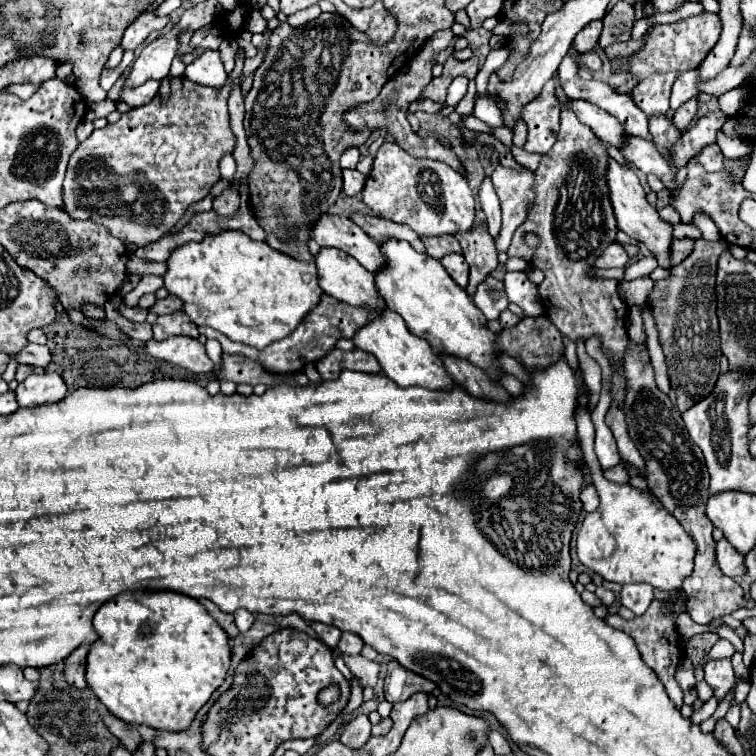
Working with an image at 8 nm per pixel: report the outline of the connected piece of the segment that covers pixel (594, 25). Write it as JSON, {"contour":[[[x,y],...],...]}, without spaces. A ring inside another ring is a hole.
{"contour":[[[595,20],[591,24],[587,24],[587,28],[583,28],[583,32],[579,32],[573,40],[573,48],[577,52],[591,52],[593,46],[597,44],[599,40],[599,34],[601,34],[601,20]]]}

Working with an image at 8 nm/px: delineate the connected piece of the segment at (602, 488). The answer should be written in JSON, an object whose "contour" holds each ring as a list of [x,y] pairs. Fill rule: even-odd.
{"contour":[[[581,394],[577,400],[579,420],[577,436],[585,454],[585,460],[591,468],[593,484],[599,494],[599,512],[597,518],[583,520],[577,532],[577,556],[593,572],[601,574],[609,582],[633,584],[645,582],[657,590],[679,592],[681,582],[693,572],[695,544],[687,532],[677,524],[677,520],[651,496],[649,490],[637,490],[633,486],[615,484],[605,480],[594,450],[595,426],[587,410],[587,398]]]}

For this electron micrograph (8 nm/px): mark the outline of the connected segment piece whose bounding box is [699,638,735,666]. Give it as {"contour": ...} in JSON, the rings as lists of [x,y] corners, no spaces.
{"contour":[[[721,638],[721,640],[719,640],[719,642],[709,650],[709,654],[699,662],[699,666],[705,666],[705,662],[709,662],[709,660],[723,660],[723,658],[731,658],[733,654],[735,654],[733,644]]]}

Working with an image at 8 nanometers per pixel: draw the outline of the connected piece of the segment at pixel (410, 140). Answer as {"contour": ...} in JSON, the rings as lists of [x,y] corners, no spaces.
{"contour":[[[441,30],[441,32],[437,32],[435,38],[431,38],[431,40],[417,52],[417,56],[413,56],[413,60],[411,60],[411,70],[409,70],[407,74],[399,74],[399,76],[391,78],[391,80],[383,86],[381,94],[379,94],[373,102],[363,104],[363,106],[359,106],[359,108],[355,108],[355,110],[349,110],[349,112],[345,114],[345,122],[351,124],[351,128],[355,128],[355,130],[367,130],[367,128],[371,128],[371,130],[381,130],[381,128],[385,128],[387,132],[393,134],[395,142],[397,142],[405,152],[411,152],[411,156],[421,156],[421,158],[431,158],[431,160],[445,162],[447,166],[455,168],[455,172],[459,172],[461,176],[465,176],[465,168],[463,168],[459,156],[457,156],[449,146],[445,146],[445,144],[441,144],[439,140],[435,140],[433,136],[427,136],[427,138],[425,138],[425,136],[415,134],[415,132],[411,130],[411,124],[409,124],[407,114],[405,114],[407,106],[409,106],[413,100],[419,100],[423,88],[431,82],[431,62],[437,58],[437,54],[439,54],[441,50],[445,50],[445,48],[451,44],[453,38],[455,38],[455,36],[453,36],[451,30]]]}

